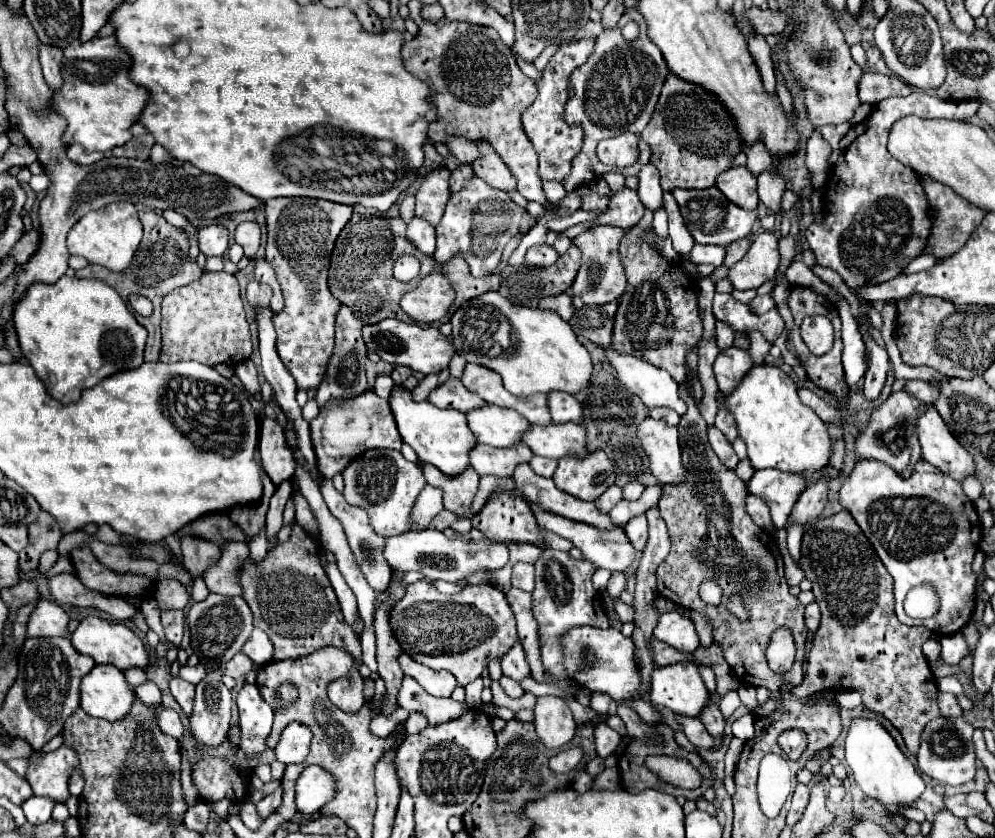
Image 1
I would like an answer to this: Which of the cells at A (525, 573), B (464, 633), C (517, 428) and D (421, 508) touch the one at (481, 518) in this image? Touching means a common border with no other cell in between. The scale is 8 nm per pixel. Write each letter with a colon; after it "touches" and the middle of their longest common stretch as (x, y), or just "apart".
A: apart
B: apart
C: apart
D: apart

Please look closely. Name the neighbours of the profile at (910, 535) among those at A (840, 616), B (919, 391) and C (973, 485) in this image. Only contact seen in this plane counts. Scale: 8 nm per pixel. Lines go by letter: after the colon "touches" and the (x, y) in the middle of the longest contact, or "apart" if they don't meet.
A: touches (888, 572)
B: apart
C: touches (965, 494)

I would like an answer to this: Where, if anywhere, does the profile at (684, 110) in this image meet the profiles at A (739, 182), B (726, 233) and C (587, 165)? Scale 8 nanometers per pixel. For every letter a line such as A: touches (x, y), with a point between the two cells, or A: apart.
A: touches (720, 173)
B: touches (693, 188)
C: touches (655, 104)

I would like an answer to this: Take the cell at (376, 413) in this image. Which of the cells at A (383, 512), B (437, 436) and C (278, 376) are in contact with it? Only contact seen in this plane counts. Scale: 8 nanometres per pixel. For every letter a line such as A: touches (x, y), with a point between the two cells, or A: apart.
A: touches (365, 452)
B: touches (395, 422)
C: touches (313, 451)

